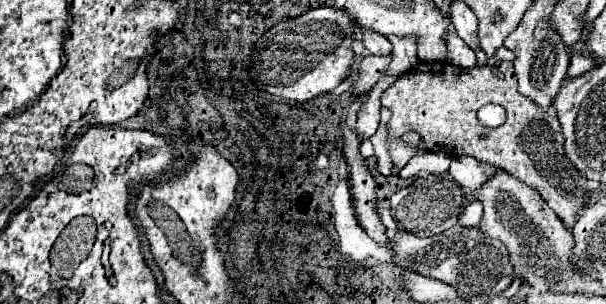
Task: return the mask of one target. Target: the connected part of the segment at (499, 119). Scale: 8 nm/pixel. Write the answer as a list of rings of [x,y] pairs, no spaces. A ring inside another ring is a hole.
[[[486,104],[478,110],[477,117],[483,126],[495,128],[505,122],[506,112],[500,105]]]

